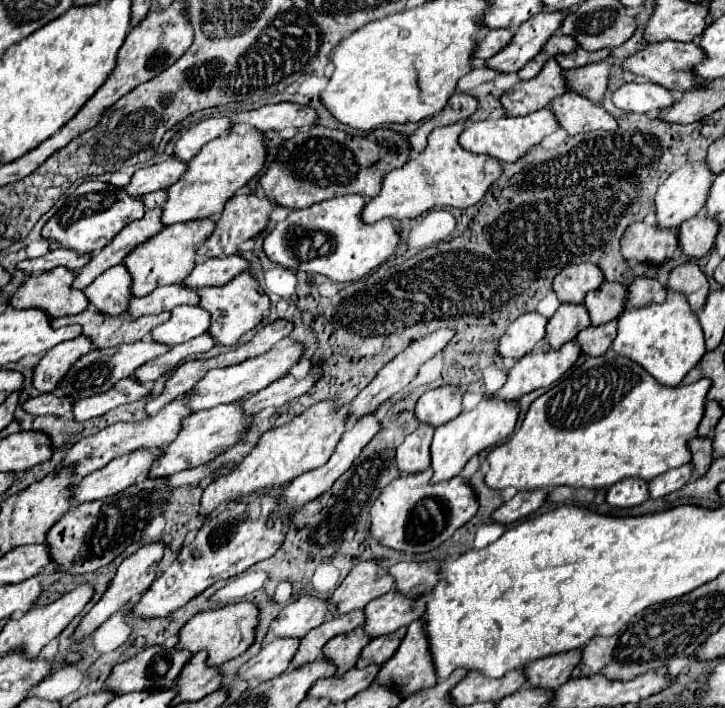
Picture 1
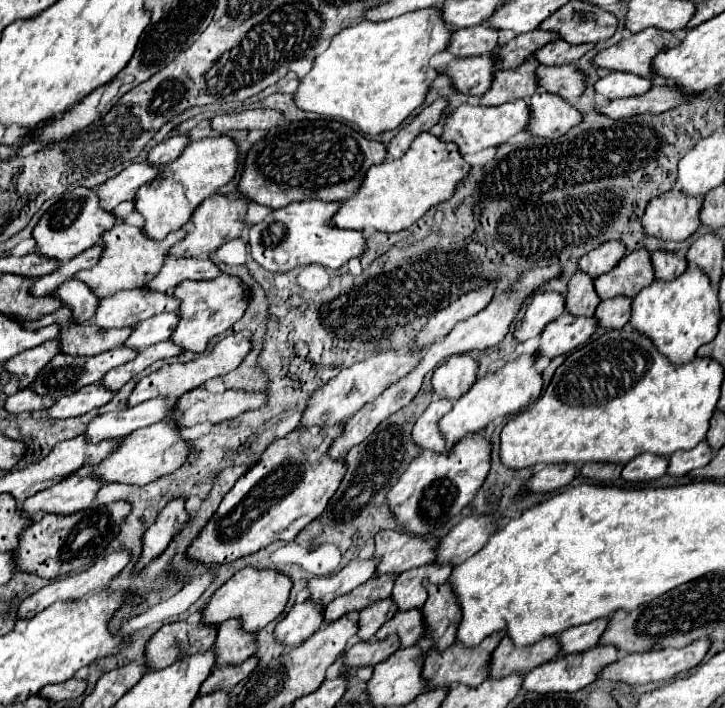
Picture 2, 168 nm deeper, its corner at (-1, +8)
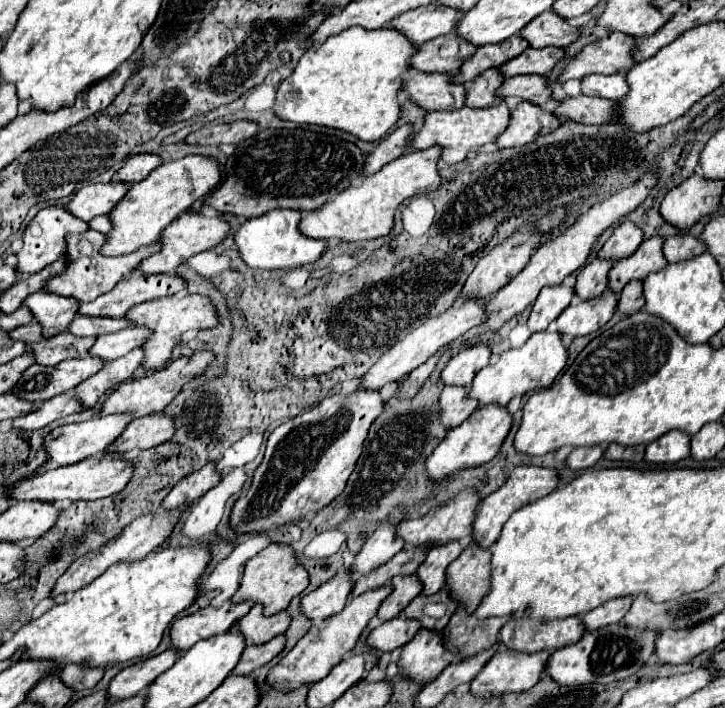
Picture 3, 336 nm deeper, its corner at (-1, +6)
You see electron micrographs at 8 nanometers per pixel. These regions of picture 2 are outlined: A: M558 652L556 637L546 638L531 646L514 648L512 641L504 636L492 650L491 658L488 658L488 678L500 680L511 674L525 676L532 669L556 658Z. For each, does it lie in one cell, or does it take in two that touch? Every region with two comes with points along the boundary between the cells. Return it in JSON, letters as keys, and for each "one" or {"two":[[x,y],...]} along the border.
{"A":"one"}

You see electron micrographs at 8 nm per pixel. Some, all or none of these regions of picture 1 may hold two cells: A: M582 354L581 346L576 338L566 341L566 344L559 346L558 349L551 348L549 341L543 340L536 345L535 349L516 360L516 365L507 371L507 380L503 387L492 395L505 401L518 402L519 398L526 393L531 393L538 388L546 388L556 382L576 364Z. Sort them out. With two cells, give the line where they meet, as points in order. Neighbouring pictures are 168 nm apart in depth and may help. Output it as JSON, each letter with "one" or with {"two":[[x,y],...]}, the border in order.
{"A":"one"}

